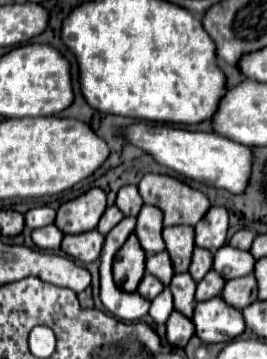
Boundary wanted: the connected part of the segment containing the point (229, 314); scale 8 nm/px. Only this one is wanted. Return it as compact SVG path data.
M213 297L195 305L193 323L197 335L205 343L229 343L245 331L245 319L241 309L225 303L223 297Z

